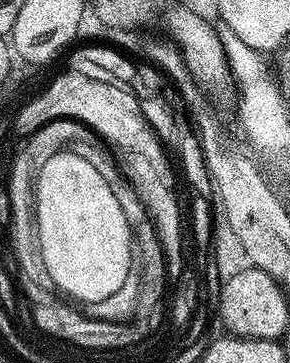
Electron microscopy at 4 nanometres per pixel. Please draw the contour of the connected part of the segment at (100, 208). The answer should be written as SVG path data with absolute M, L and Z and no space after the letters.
M70 149L56 151L41 160L38 181L34 184L33 209L38 235L36 247L42 253L49 282L54 282L64 294L79 299L82 305L87 305L102 301L124 285L132 260L132 236L130 220L124 217L124 209L108 183L92 167L85 154L73 155L72 152Z

